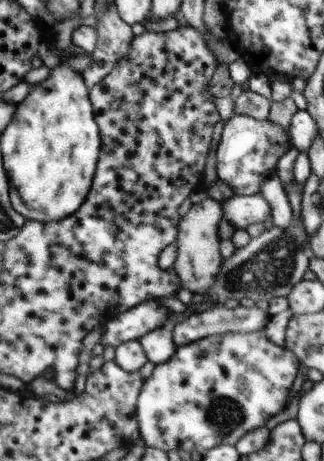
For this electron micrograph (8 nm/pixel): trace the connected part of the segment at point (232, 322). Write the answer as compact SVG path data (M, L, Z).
M224 304L216 305L200 313L192 313L186 320L172 326L173 340L177 347L186 346L195 340L228 332L261 331L268 324L270 315L258 306L244 308L238 305L234 309Z

